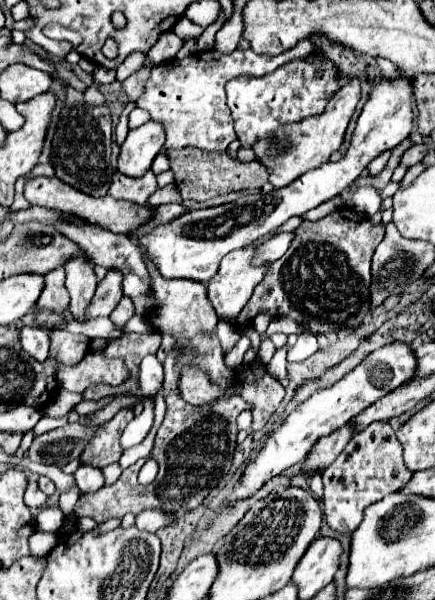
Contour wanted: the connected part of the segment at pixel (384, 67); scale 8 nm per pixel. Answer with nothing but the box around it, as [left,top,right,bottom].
[377,57,399,79]

